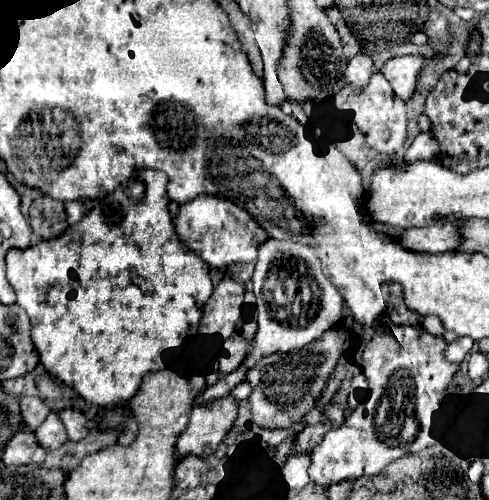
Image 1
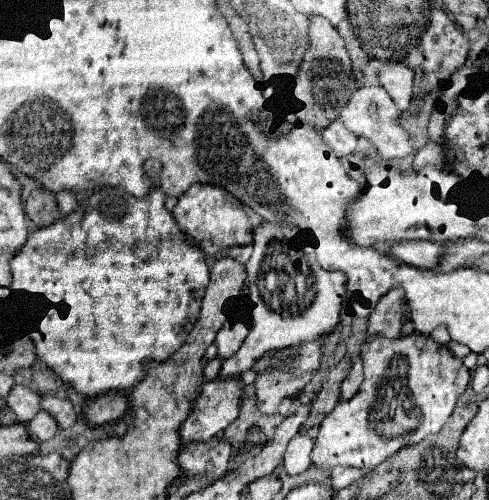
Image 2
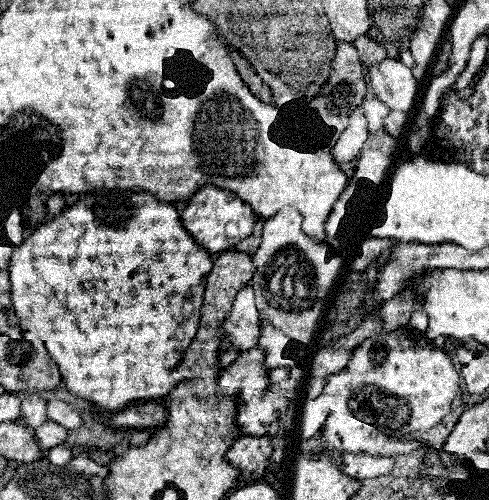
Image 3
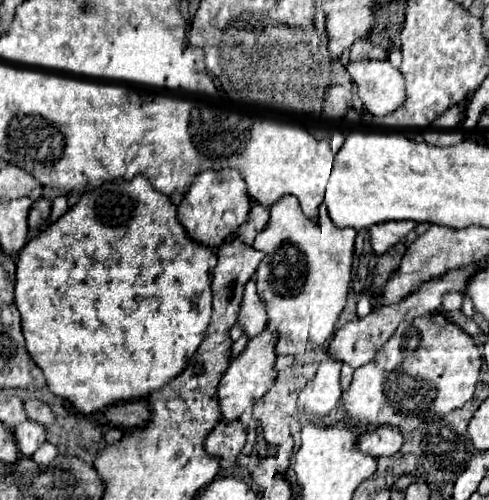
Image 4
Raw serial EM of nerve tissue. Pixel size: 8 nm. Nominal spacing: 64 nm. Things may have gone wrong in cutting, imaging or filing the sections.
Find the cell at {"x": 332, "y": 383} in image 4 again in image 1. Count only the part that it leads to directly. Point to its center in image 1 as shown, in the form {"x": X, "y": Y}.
{"x": 297, "y": 476}

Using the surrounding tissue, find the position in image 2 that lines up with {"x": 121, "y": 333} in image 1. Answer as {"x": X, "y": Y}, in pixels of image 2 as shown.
{"x": 116, "y": 322}

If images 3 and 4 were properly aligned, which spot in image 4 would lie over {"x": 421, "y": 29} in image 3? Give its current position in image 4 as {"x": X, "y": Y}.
{"x": 415, "y": 25}

